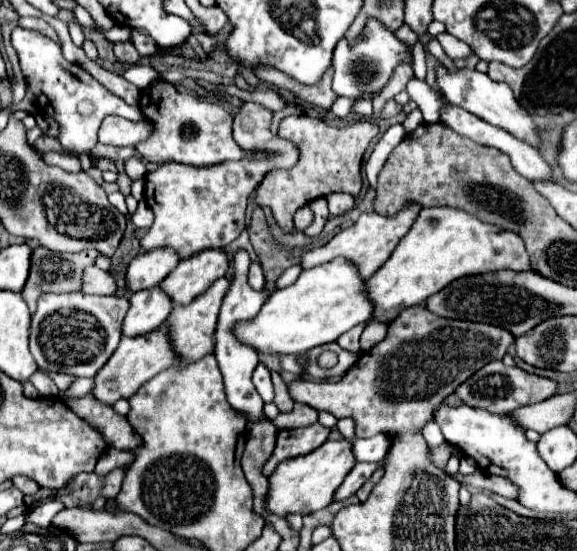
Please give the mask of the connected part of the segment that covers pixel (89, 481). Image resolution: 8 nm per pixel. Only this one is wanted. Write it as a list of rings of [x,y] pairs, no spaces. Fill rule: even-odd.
[[[113,470],[107,476],[99,476],[99,474],[79,474],[73,480],[73,486],[61,488],[61,490],[45,490],[41,488],[35,496],[25,496],[25,504],[27,506],[37,506],[45,500],[57,498],[61,500],[67,508],[73,506],[89,506],[89,502],[93,504],[99,496],[117,496],[119,488],[121,488],[121,480],[123,480],[123,472],[121,470]]]

